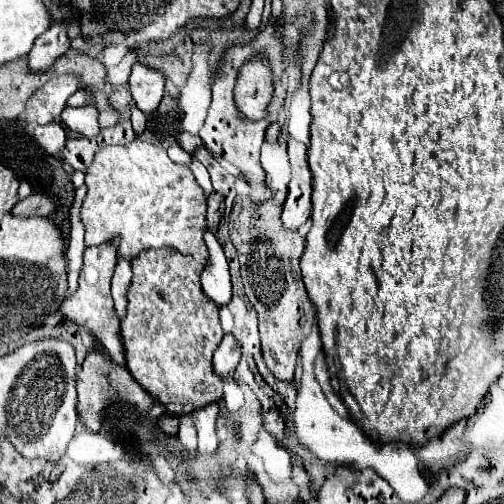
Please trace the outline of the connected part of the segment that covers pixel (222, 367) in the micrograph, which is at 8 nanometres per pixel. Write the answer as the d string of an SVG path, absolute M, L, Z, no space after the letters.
M225 335L221 339L221 345L215 351L215 357L213 357L217 375L227 379L235 371L239 359L241 359L241 343L233 335Z

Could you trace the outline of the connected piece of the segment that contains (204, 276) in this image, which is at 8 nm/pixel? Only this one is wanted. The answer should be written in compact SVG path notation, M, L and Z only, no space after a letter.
M205 231L205 243L209 247L209 263L201 271L201 285L207 297L215 301L219 307L223 307L231 299L231 275L227 259L223 247L211 235L211 231Z

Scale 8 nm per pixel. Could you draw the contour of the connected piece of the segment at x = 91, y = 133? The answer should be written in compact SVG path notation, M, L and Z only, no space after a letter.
M83 105L83 107L65 107L61 113L63 125L79 135L85 137L95 137L99 133L99 123L97 123L99 111L93 105Z

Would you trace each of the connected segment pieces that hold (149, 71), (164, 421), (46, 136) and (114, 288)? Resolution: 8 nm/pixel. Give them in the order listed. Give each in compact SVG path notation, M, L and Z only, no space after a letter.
M135 61L131 77L129 77L131 93L135 105L143 113L151 113L157 109L161 97L163 97L163 85L165 85L165 75L159 69L153 69L145 65L143 61Z
M163 413L161 419L157 419L157 425L163 433L167 435L177 435L177 417L175 415L169 415L169 413Z
M47 123L47 125L39 125L35 129L35 141L49 153L49 155L59 155L61 149L65 147L67 141L67 133L61 127L61 123Z
M127 259L117 261L115 265L115 273L111 279L111 293L113 293L113 301L115 301L115 311L119 317L125 317L125 307L127 307L127 289L131 283L131 265Z

